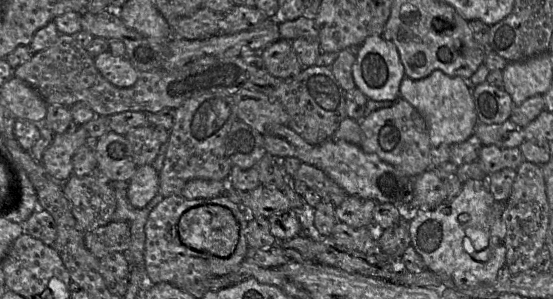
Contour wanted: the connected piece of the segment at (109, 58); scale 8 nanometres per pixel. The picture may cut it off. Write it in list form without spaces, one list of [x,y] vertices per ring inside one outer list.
[[[107,51],[93,60],[101,75],[117,87],[132,87],[139,78],[140,72],[126,56],[115,56]]]

